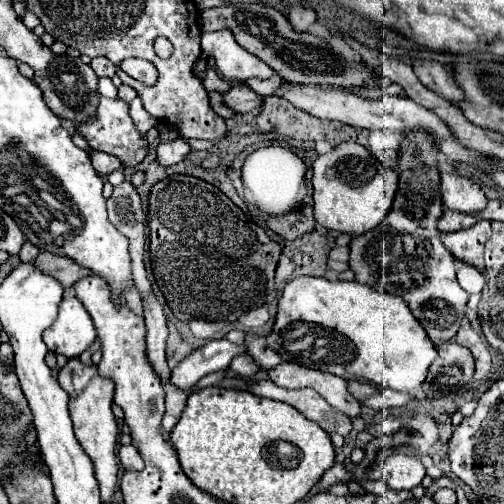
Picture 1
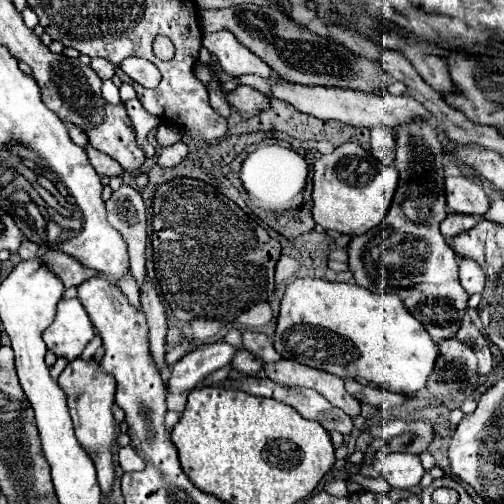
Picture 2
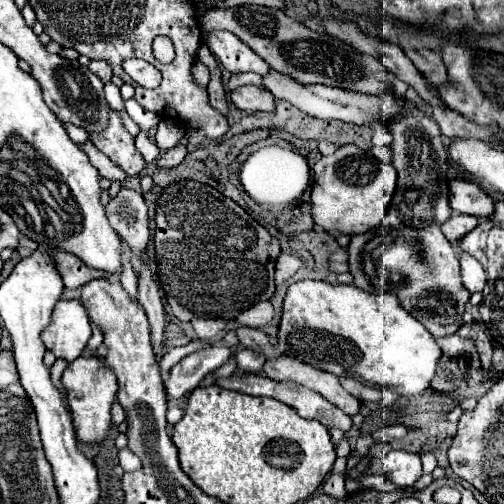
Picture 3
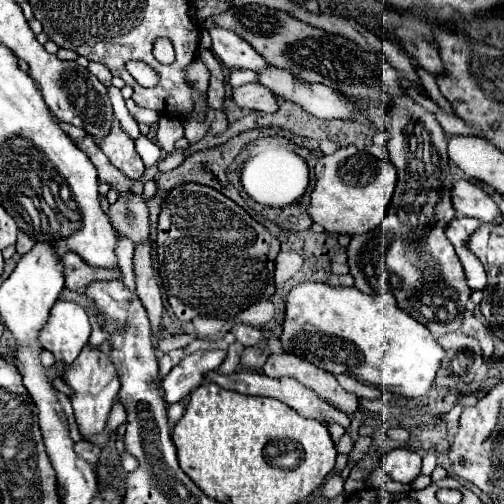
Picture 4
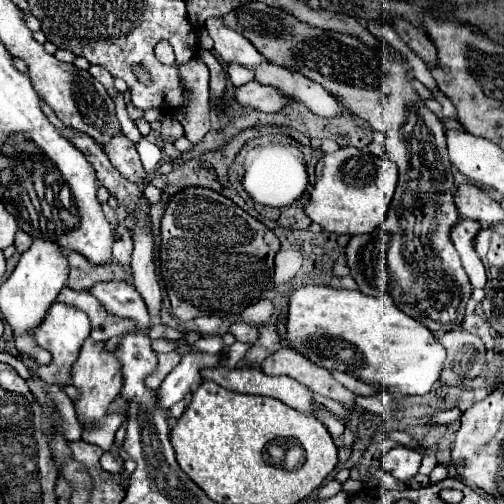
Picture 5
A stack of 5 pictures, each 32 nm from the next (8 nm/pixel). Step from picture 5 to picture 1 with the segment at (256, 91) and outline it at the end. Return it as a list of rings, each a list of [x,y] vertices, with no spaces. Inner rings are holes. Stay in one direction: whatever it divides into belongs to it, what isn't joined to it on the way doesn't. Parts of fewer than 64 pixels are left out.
[[[236,84],[232,90],[228,90],[224,94],[224,102],[238,114],[244,114],[244,112],[252,112],[254,108],[260,108],[264,98],[258,96],[252,88],[244,86],[244,84]]]

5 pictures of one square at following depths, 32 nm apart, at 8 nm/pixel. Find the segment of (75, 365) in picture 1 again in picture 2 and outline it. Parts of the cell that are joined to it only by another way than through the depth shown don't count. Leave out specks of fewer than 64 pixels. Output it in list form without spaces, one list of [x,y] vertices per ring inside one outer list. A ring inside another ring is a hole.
[[[76,358],[68,362],[64,372],[60,374],[58,384],[66,392],[70,416],[74,420],[76,438],[82,444],[82,448],[90,454],[92,462],[96,464],[100,488],[104,494],[108,494],[112,488],[112,480],[114,480],[114,462],[112,462],[110,448],[114,444],[114,434],[116,434],[114,418],[112,418],[116,380],[112,380],[112,376],[106,376],[106,372],[100,372],[100,364],[96,360]]]

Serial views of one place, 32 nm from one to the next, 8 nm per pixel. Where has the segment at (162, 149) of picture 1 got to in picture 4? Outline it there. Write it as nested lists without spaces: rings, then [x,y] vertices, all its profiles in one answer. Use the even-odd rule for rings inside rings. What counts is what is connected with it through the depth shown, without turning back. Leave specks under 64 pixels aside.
[[[176,150],[174,154],[168,154],[166,158],[162,158],[162,160],[158,162],[158,170],[160,170],[160,172],[174,170],[182,160],[184,160],[184,152],[182,152],[182,150]]]

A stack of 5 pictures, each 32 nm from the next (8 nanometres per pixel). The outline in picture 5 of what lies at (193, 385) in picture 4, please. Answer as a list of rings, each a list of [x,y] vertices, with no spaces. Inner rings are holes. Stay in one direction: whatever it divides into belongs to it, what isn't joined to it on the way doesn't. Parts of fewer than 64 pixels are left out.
[[[196,352],[196,354],[182,356],[180,364],[164,378],[164,382],[156,390],[156,394],[160,396],[160,408],[170,410],[170,406],[180,402],[188,392],[196,390],[202,384],[200,370],[206,366],[212,368],[220,360],[222,360],[222,354]]]

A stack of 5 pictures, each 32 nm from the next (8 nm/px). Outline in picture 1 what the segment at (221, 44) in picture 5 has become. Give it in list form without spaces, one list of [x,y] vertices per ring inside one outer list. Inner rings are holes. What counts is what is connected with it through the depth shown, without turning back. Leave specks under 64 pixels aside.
[[[218,30],[218,32],[204,32],[202,34],[202,50],[210,56],[214,56],[216,66],[220,74],[228,80],[246,80],[250,76],[256,78],[270,78],[274,76],[274,70],[258,60],[254,54],[244,50],[230,30]]]

